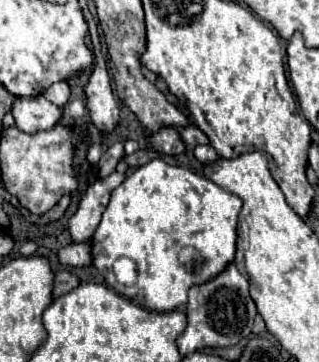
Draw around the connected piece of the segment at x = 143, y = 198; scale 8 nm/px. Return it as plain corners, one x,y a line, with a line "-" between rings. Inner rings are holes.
153,159
129,173
125,181
111,193
111,201
103,211
101,223
93,233
93,265
105,277
111,289
127,295
139,307
149,311
173,311
187,303
187,291
191,285
201,285
219,275
235,257
237,217
243,201
217,187
207,177
201,177
189,169
167,165
163,159
-
119,257
129,257
137,263
137,281
131,287
119,283
113,275
113,263

